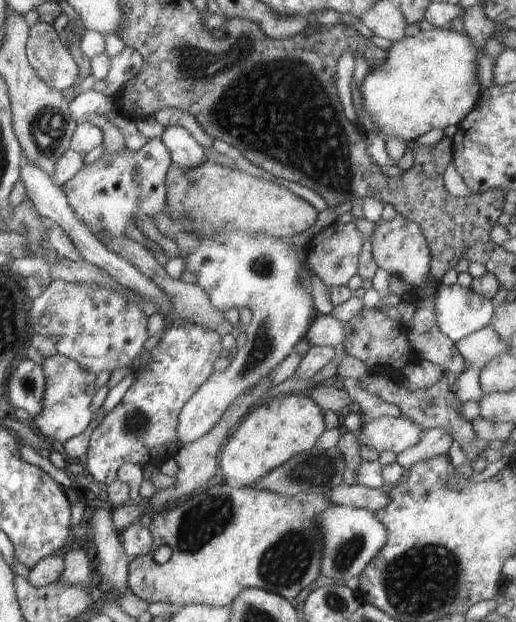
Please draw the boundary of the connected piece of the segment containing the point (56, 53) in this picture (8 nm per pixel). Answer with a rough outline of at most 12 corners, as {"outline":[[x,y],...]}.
{"outline":[[48,22],[29,28],[31,67],[51,89],[78,79],[77,62]]}

